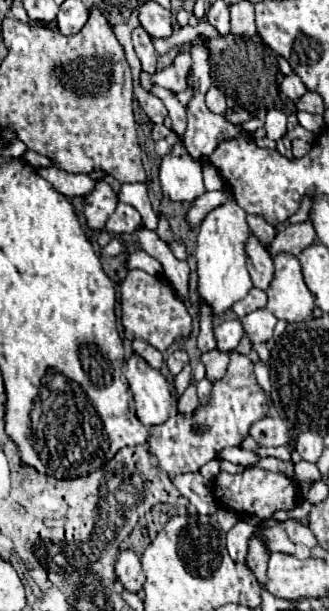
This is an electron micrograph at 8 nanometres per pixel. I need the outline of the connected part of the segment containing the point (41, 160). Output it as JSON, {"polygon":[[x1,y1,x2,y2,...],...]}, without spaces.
{"polygon":[[30,149,22,155,22,159,24,159,28,165,32,165,32,167,50,167,50,165,52,165,50,159,46,159,44,155,38,155,38,153,30,151]]}

